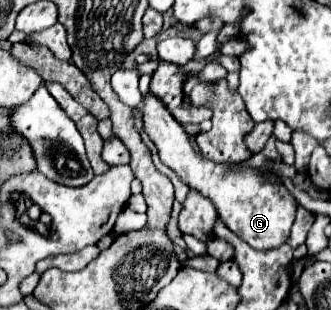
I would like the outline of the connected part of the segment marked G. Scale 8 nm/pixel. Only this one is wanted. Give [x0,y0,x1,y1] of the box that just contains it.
[142,93,298,251]

